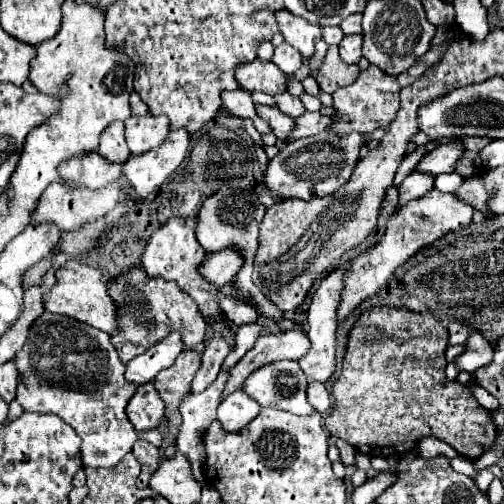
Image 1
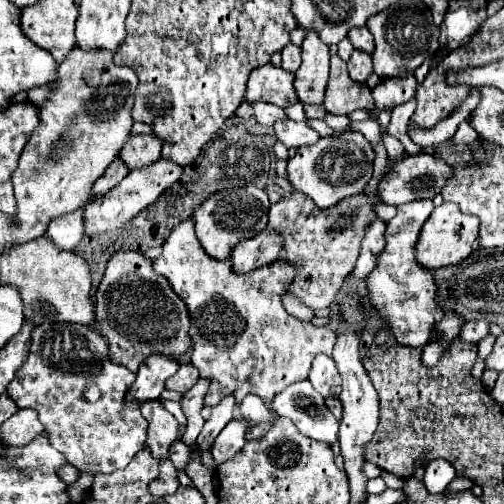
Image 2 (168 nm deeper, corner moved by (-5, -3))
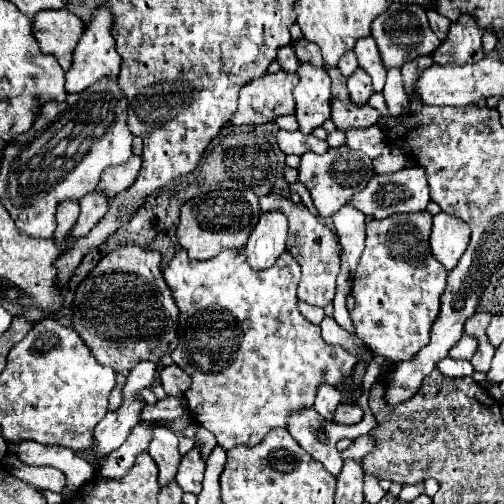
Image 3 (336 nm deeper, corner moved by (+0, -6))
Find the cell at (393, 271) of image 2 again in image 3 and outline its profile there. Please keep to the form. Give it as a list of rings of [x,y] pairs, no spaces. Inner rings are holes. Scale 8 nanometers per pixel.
[[[417,212],[371,220],[367,224],[365,250],[353,278],[351,294],[355,308],[351,310],[351,320],[357,336],[361,336],[369,350],[393,362],[413,358],[429,344],[431,326],[439,316],[441,294],[447,286],[449,272],[431,252],[431,222],[433,216],[429,212]]]

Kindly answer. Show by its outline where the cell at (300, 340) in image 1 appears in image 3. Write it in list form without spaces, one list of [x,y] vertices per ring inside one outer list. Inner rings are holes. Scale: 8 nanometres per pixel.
[[[193,448],[187,456],[181,460],[181,468],[177,472],[177,484],[183,492],[199,494],[201,492],[201,480],[205,472],[205,462],[201,460],[201,454],[197,448]]]

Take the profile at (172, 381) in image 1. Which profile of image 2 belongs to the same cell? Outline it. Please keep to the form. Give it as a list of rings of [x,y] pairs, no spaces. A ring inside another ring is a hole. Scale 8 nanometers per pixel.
[[[192,363],[180,365],[178,373],[174,377],[170,377],[170,381],[166,381],[166,389],[186,393],[196,381],[198,381],[198,369],[194,369]]]

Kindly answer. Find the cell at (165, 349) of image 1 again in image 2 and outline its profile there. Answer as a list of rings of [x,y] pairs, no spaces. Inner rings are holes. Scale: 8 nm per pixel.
[[[164,353],[148,355],[138,369],[134,389],[130,389],[130,397],[134,397],[136,401],[158,399],[160,393],[164,391],[164,381],[172,377],[178,371],[178,367],[180,361],[176,357]]]

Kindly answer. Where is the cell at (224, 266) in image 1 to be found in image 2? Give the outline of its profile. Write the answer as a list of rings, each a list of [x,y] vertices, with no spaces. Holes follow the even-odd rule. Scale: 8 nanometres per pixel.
[[[262,231],[250,241],[242,239],[230,253],[232,271],[234,273],[250,273],[254,269],[260,269],[264,265],[270,265],[278,259],[280,251],[280,237],[274,231]]]

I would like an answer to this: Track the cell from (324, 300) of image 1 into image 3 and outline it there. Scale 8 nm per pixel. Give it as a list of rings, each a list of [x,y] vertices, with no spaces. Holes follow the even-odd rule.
[[[321,384],[313,408],[315,408],[327,422],[333,422],[335,408],[339,406],[339,400],[341,400],[341,394],[339,394],[337,388],[329,388],[329,384]]]

